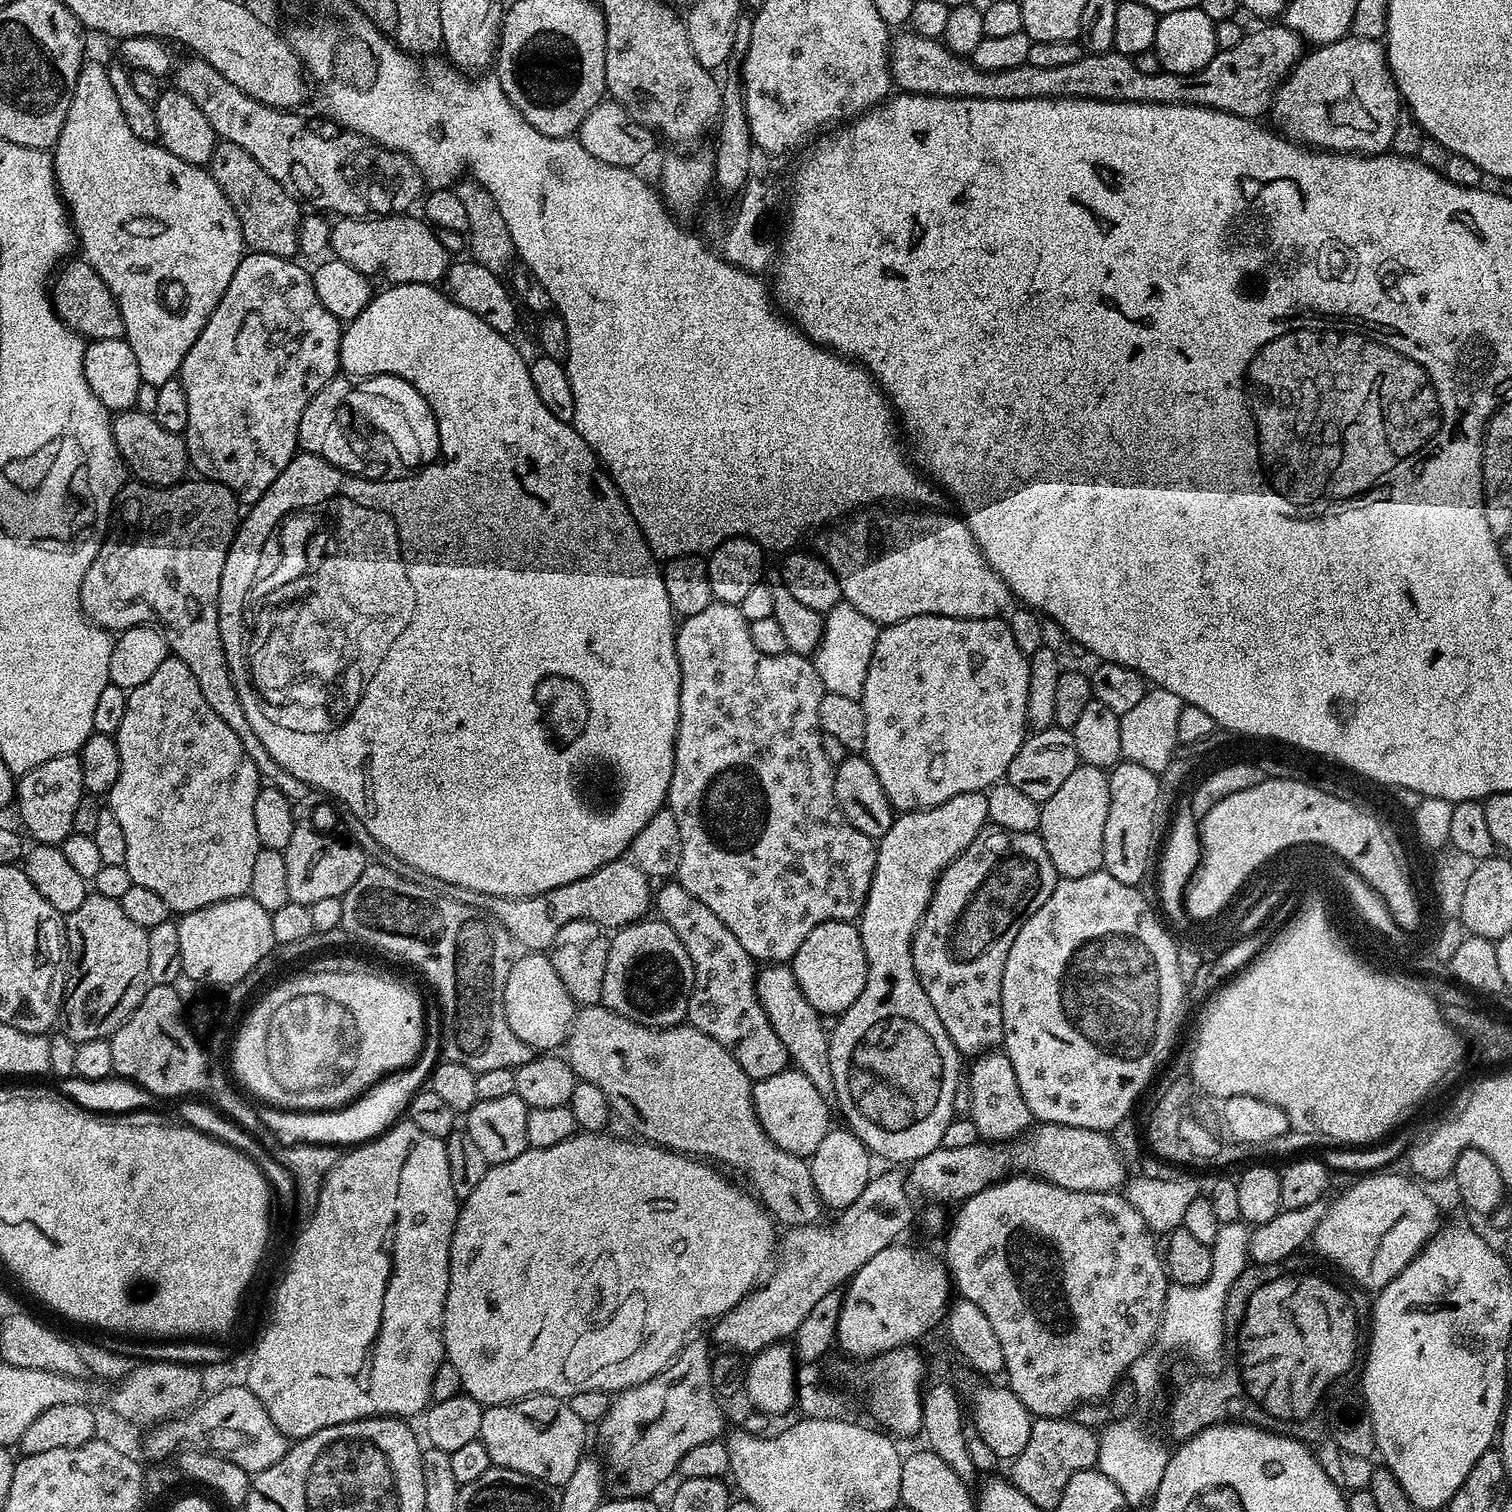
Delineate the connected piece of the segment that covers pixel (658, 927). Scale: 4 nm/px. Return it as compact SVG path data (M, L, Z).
M645 918L611 933L606 954L606 975L602 978L602 1003L604 1007L622 1014L622 1018L630 1018L630 1022L647 1028L674 1028L685 1023L695 981L694 966L690 962L690 954L686 954L686 946L682 946L678 934L674 934L664 920Z

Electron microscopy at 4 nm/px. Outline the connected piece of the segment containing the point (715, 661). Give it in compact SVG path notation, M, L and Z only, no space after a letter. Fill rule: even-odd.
M713 602L710 606L706 606L706 610L702 610L693 616L683 617L679 621L676 630L676 653L678 654L678 662L680 663L680 721L678 722L678 730L676 731L674 770L670 778L666 804L667 807L671 808L674 818L678 818L678 834L682 834L682 862L680 863L678 882L690 894L694 894L694 898L698 898L698 902L702 902L702 906L710 906L710 910L714 910L714 914L718 914L722 926L726 926L726 930L730 930L730 934L734 934L734 938L738 938L738 942L742 942L742 950L746 950L746 954L750 954L753 960L782 964L792 961L794 954L798 950L798 946L802 946L802 942L806 942L806 938L810 934L810 930L814 930L814 926L822 926L822 922L830 922L831 920L852 922L859 917L860 911L864 909L866 894L870 890L870 882L874 878L877 841L871 836L862 834L862 830L858 830L853 826L846 818L846 814L842 814L842 810L836 801L836 795L834 794L834 774L836 770L830 762L830 758L826 758L826 753L822 750L822 733L820 723L818 722L818 702L822 702L826 689L822 678L818 674L815 663L807 656L795 656L795 654L789 651L783 652L781 656L762 654L762 650L757 650L754 647L754 642L750 642L750 630L748 626L748 620L742 618L740 607L735 604L721 604L719 602Z

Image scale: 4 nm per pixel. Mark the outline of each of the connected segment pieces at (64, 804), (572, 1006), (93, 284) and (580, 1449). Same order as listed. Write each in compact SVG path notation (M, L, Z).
M79 755L59 756L50 758L50 762L42 762L42 766L34 766L34 770L23 773L16 780L14 808L20 811L20 820L25 828L23 831L29 837L32 835L35 843L60 846L73 832L74 809L85 794Z
M528 950L517 955L512 962L510 978L506 978L504 1009L510 1030L522 1038L533 1050L556 1050L568 1039L572 1019L576 1017L578 1006L570 998L558 970L554 970L551 959L543 951Z
M83 258L69 259L59 269L55 279L51 281L50 295L52 306L60 315L60 321L66 327L73 328L77 334L84 337L85 341L105 340L106 338L124 339L122 310L118 306L114 294L110 294L110 286L106 286L106 282L102 282L98 270L91 268L87 260Z
M527 1396L510 1404L494 1404L484 1408L480 1440L490 1453L493 1465L518 1470L553 1486L570 1482L570 1474L586 1455L586 1425L571 1409L567 1399L558 1396Z

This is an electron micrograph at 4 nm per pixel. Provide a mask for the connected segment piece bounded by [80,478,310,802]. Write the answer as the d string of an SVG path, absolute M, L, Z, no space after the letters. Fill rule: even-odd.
M203 478L185 479L171 486L149 486L128 482L121 488L119 499L132 512L129 524L120 528L116 537L105 539L86 578L82 578L80 605L85 616L100 628L119 634L126 628L151 624L166 638L168 651L175 659L190 666L198 678L210 710L238 734L246 754L271 787L282 790L289 800L299 802L310 795L306 782L294 778L262 746L254 726L242 710L226 654L222 654L222 634L218 634L218 582L226 554L236 533L238 501L224 484Z

